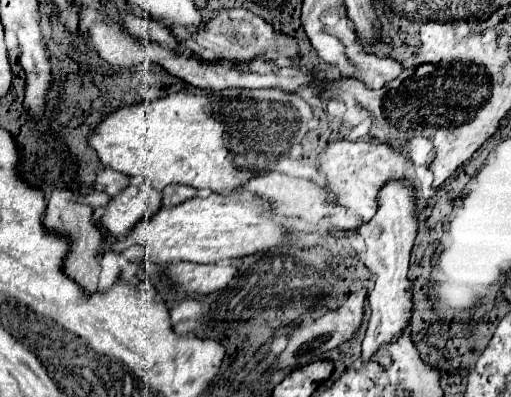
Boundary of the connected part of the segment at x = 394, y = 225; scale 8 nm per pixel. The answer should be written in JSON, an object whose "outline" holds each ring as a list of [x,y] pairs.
{"outline":[[[388,183],[380,191],[380,209],[376,215],[364,223],[358,233],[366,241],[366,255],[364,265],[376,275],[376,287],[368,295],[368,303],[372,307],[372,317],[368,321],[368,331],[362,343],[362,359],[368,361],[376,349],[388,341],[394,341],[408,323],[408,317],[412,313],[412,295],[408,293],[410,281],[408,281],[408,259],[410,249],[414,245],[418,219],[414,215],[414,193],[410,187]]]}

